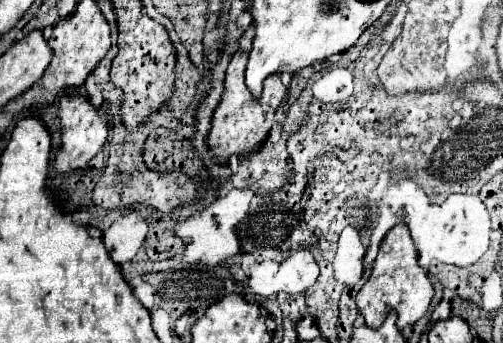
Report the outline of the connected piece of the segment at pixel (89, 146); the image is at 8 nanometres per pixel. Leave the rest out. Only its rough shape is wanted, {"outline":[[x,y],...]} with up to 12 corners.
{"outline":[[86,97],[60,99],[60,175],[84,169],[106,143],[108,115]]}

